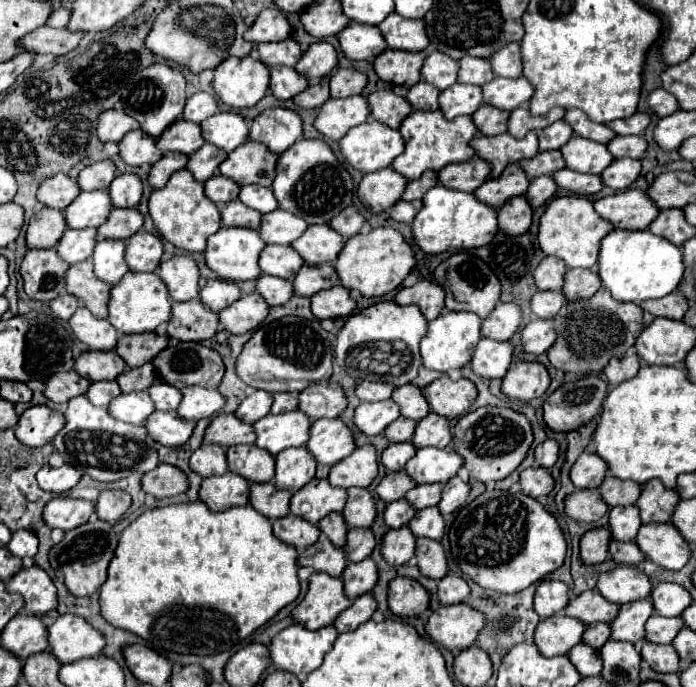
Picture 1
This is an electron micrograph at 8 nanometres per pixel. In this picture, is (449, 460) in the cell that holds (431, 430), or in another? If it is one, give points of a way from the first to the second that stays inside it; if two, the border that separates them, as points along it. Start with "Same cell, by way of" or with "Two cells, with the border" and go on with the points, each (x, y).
Two cells, with the border (418, 449), (426, 447), (448, 448), (451, 446)

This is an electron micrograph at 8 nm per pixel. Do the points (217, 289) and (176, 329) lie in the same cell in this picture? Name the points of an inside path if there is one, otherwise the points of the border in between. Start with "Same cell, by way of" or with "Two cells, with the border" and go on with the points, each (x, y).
Two cells, with the border (199, 298), (211, 310), (214, 310), (215, 312), (219, 313)

